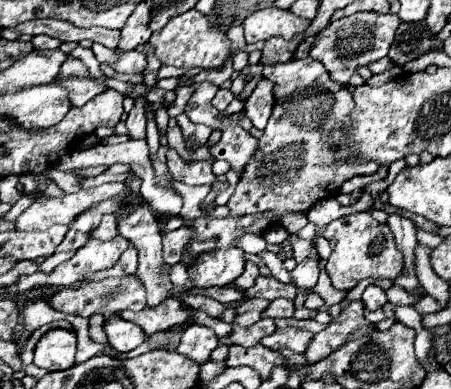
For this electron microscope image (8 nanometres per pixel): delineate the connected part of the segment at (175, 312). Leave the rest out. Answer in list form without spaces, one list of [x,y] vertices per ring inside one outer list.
[[[174,297],[162,301],[156,307],[146,307],[138,313],[120,311],[118,315],[126,321],[134,321],[136,325],[140,325],[146,335],[152,335],[156,331],[166,331],[170,327],[178,327],[178,325],[184,325],[190,321],[190,313],[182,309],[182,301],[178,301]]]

